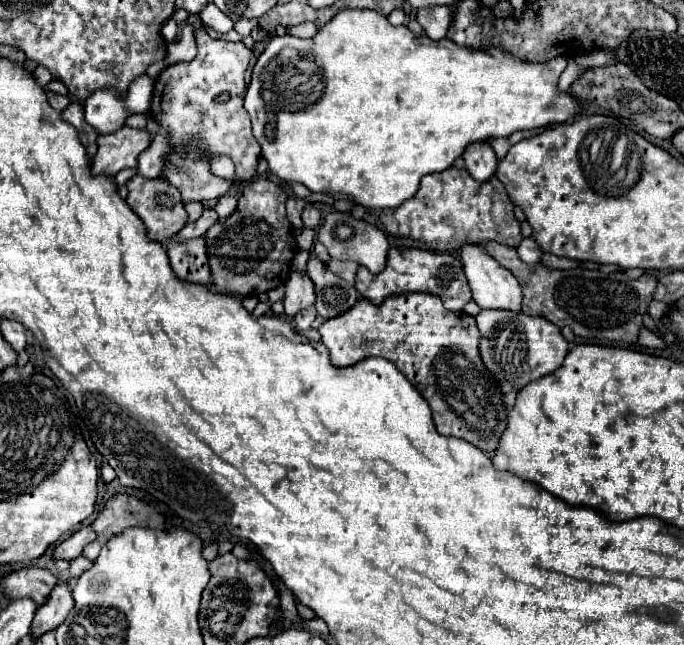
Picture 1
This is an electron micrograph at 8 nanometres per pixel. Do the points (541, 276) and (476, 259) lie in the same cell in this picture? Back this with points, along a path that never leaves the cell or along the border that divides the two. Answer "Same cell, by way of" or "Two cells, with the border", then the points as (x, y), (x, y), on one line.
Two cells, with the border (477, 244), (485, 250), (486, 254), (494, 258), (500, 266), (510, 270), (518, 279), (523, 292), (521, 313)

